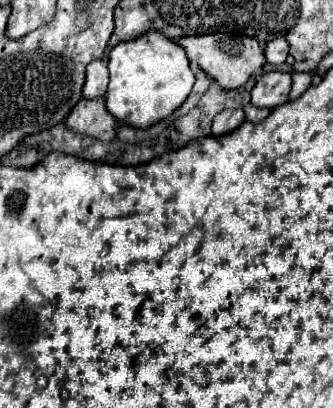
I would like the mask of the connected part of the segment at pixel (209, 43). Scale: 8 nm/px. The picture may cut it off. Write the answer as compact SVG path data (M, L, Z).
M204 34L204 36L186 36L174 40L186 50L186 56L192 64L202 68L212 80L216 80L222 88L240 88L246 80L260 72L264 66L264 52L258 40L248 36L232 36L232 34Z

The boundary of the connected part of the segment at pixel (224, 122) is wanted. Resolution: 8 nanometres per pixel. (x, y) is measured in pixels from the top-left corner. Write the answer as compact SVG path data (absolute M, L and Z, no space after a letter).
M240 108L238 110L224 110L214 118L212 134L214 136L224 136L224 134L236 130L242 122L244 122L244 112Z

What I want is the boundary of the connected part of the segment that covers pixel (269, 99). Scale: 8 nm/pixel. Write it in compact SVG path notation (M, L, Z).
M268 72L258 78L252 88L252 104L258 108L276 108L288 102L290 94L290 74L288 72Z

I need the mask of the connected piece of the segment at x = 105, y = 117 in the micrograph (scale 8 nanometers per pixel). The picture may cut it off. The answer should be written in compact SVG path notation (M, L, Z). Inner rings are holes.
M82 98L76 104L76 108L70 110L64 124L68 130L92 136L102 142L110 142L116 136L116 120L106 110L104 98L96 98L96 100Z

